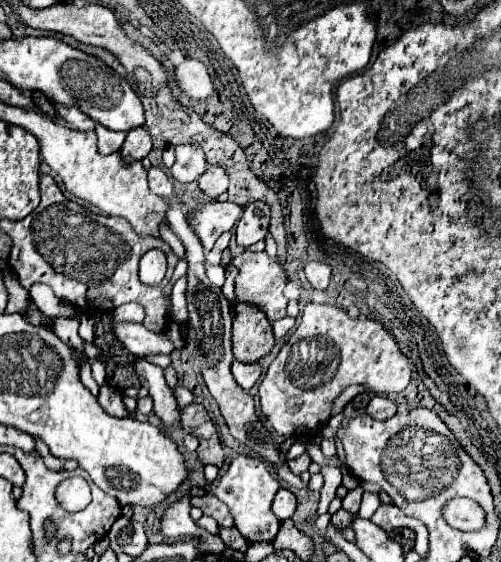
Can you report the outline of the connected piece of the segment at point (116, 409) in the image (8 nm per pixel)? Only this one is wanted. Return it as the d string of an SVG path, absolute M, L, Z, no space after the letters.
M102 385L100 387L100 393L98 393L98 403L104 407L104 411L108 415L114 415L114 417L128 417L128 411L122 403L122 393L110 385Z

